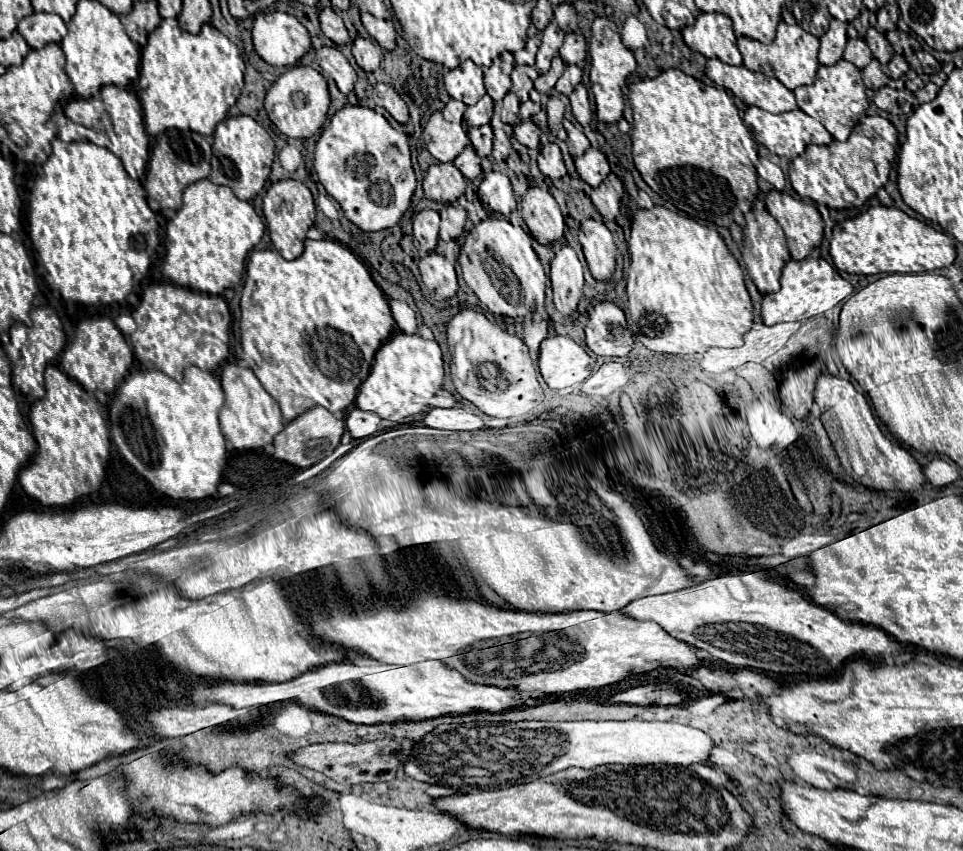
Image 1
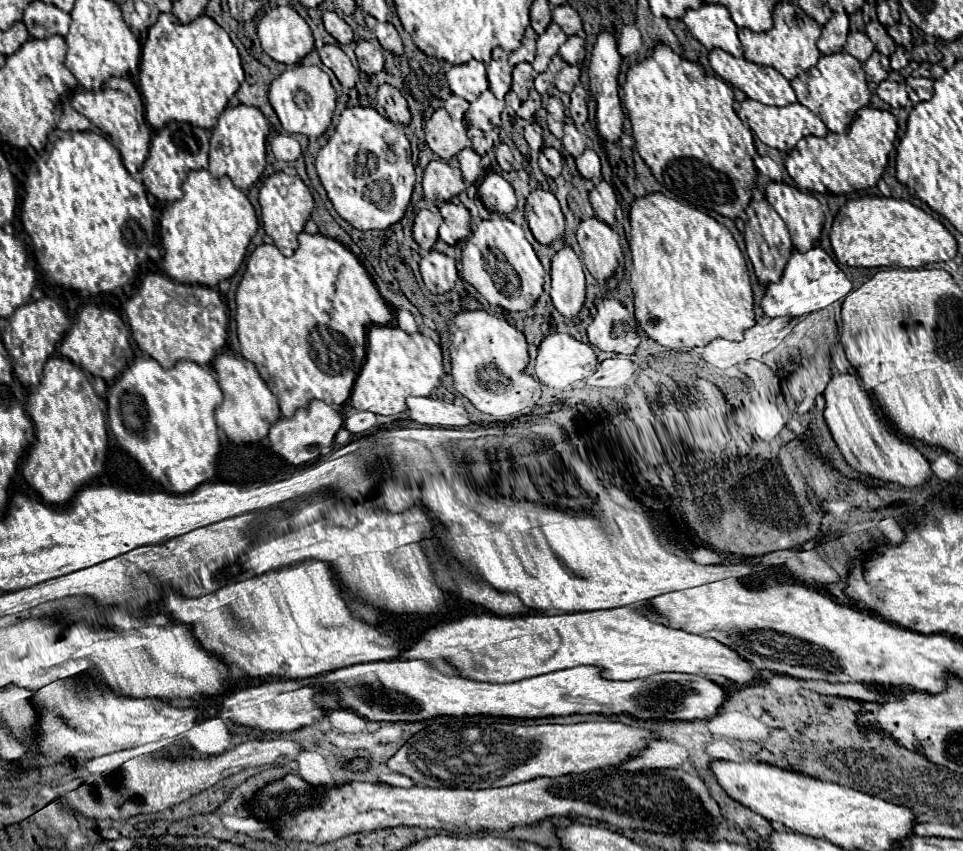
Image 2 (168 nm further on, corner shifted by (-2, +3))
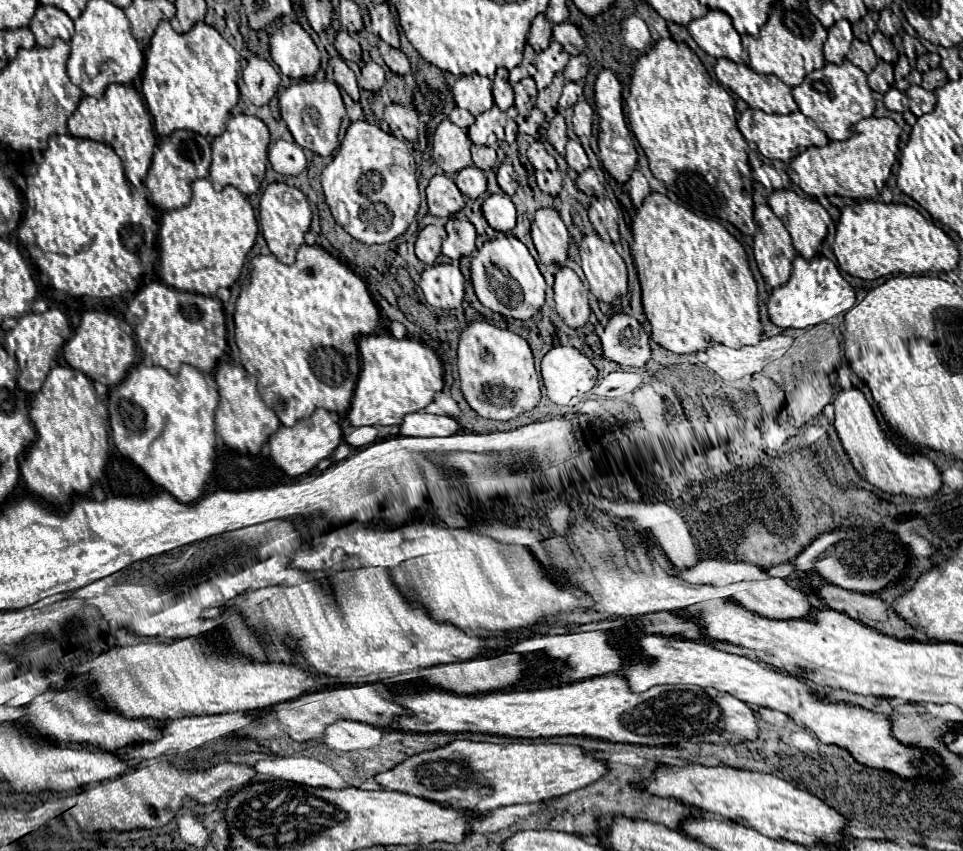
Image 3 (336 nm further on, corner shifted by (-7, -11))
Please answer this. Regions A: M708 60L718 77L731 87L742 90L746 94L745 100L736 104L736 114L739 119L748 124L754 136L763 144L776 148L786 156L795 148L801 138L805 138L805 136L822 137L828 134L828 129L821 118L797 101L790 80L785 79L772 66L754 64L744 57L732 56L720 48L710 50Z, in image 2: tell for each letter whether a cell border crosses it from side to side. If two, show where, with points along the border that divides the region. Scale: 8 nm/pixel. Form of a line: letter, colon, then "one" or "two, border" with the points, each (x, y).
A: two, border (747, 97), (777, 106), (797, 101)

